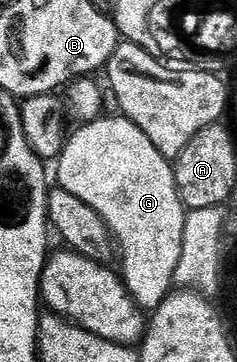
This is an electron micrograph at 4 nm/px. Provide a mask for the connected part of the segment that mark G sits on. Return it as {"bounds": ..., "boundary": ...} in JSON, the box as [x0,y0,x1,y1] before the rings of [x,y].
{"bounds":[56,115,188,311],"boundary":[[[103,115],[96,121],[85,122],[85,124],[81,126],[83,129],[76,130],[74,134],[71,132],[69,136],[65,138],[62,153],[56,159],[56,166],[58,165],[58,181],[56,181],[56,185],[57,188],[68,191],[69,194],[83,200],[84,203],[86,203],[88,207],[92,207],[93,211],[96,211],[104,223],[107,224],[116,246],[117,256],[120,259],[122,256],[120,276],[122,282],[126,284],[126,290],[132,295],[132,299],[143,311],[153,311],[157,309],[159,303],[175,288],[176,282],[174,276],[176,275],[176,267],[180,263],[180,251],[184,243],[184,227],[186,226],[188,210],[186,206],[182,204],[182,200],[178,194],[173,164],[171,164],[164,155],[160,155],[160,151],[156,151],[156,147],[152,147],[152,139],[148,139],[148,135],[144,135],[144,131],[140,131],[140,127],[136,127],[136,123],[132,123],[124,115],[117,116],[118,117],[109,117],[109,115]]]}

